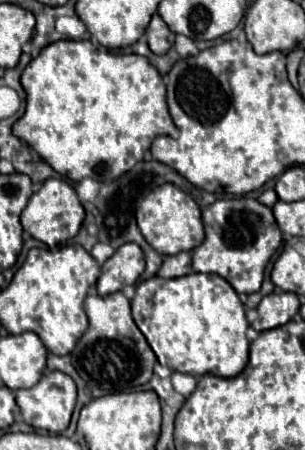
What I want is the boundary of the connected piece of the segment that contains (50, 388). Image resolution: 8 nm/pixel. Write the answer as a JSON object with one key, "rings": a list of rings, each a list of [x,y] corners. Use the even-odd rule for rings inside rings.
{"rings":[[[52,371],[52,373],[46,373],[34,387],[18,389],[16,403],[28,425],[36,429],[46,429],[50,433],[62,433],[70,425],[70,417],[76,405],[76,383],[66,373]]]}

